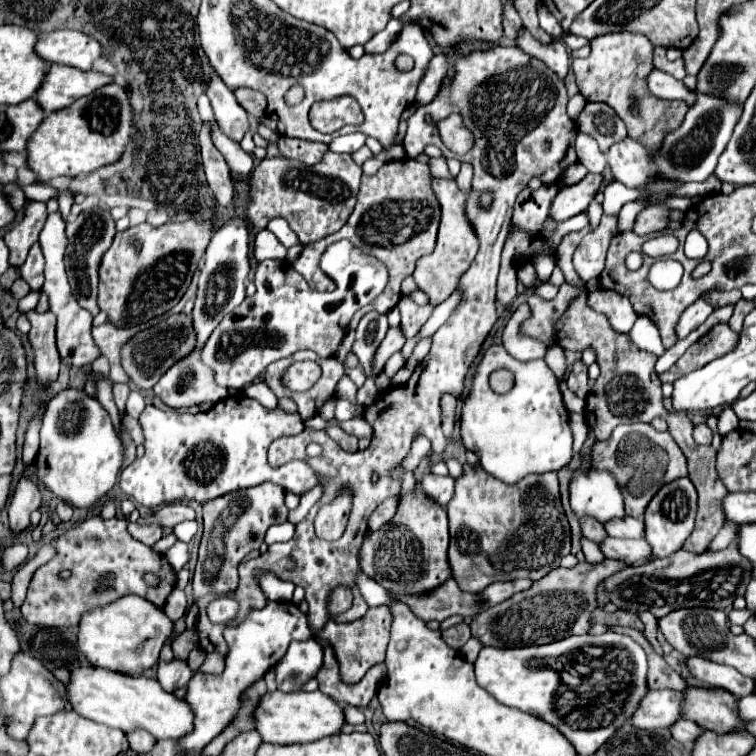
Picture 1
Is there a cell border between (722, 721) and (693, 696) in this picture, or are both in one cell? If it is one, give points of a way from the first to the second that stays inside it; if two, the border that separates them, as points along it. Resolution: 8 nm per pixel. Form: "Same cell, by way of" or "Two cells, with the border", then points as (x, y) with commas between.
Same cell, by way of (708, 711)

